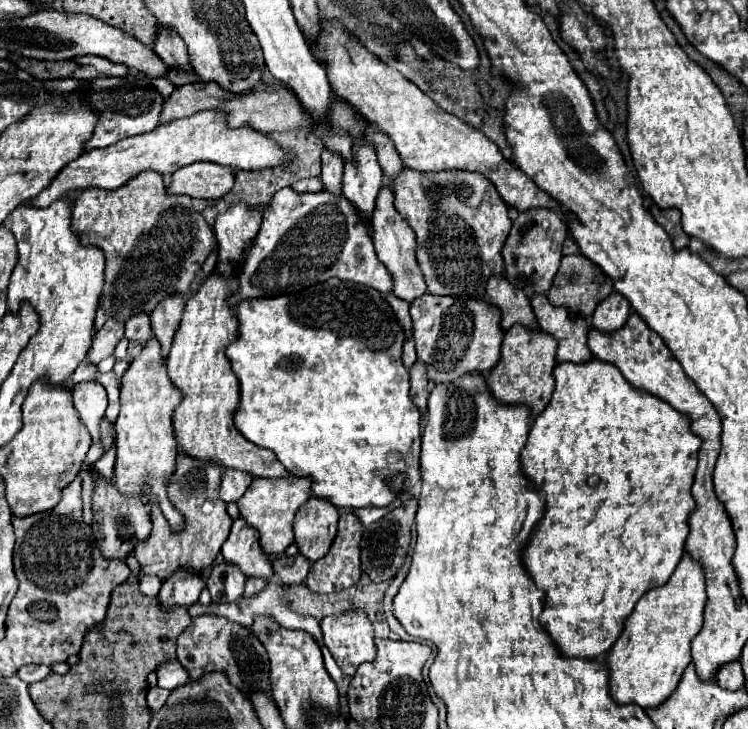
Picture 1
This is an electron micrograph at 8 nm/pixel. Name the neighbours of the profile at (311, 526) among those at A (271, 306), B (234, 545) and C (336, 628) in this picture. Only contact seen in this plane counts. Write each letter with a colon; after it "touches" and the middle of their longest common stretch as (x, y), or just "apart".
A: touches (328, 500)
B: apart
C: apart

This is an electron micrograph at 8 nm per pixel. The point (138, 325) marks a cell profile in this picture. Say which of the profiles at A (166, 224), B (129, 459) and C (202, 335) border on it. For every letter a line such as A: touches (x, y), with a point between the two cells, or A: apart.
A: touches (136, 313)
B: touches (147, 341)
C: apart

